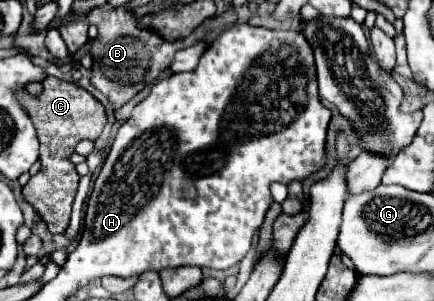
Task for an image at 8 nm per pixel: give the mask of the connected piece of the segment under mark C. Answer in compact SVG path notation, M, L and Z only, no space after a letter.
M55 77L45 79L39 95L31 95L25 91L25 87L17 87L17 101L31 117L41 141L41 171L23 187L23 199L41 215L51 233L63 233L69 225L71 203L79 185L79 175L75 165L69 161L69 155L75 151L75 145L81 139L95 141L101 135L107 123L105 107L83 87Z

